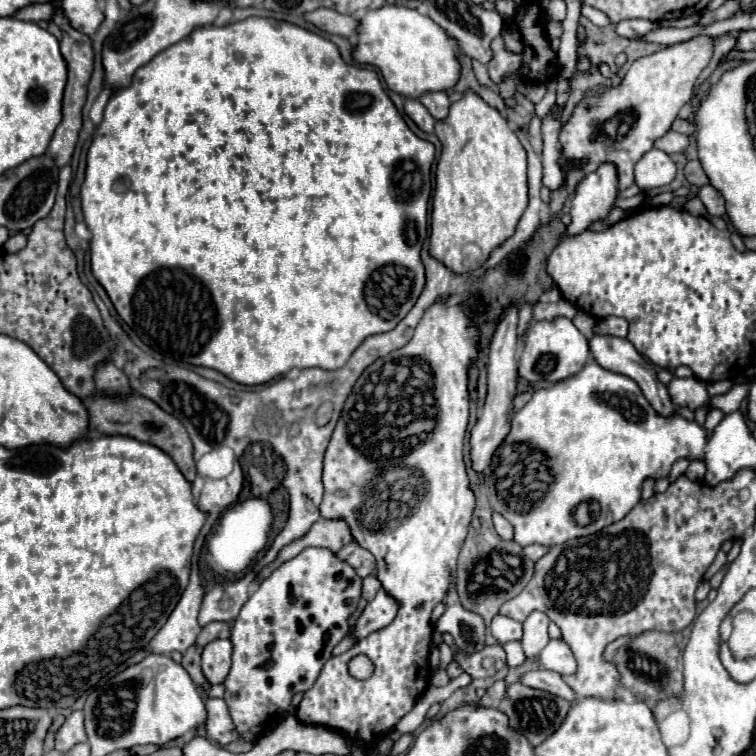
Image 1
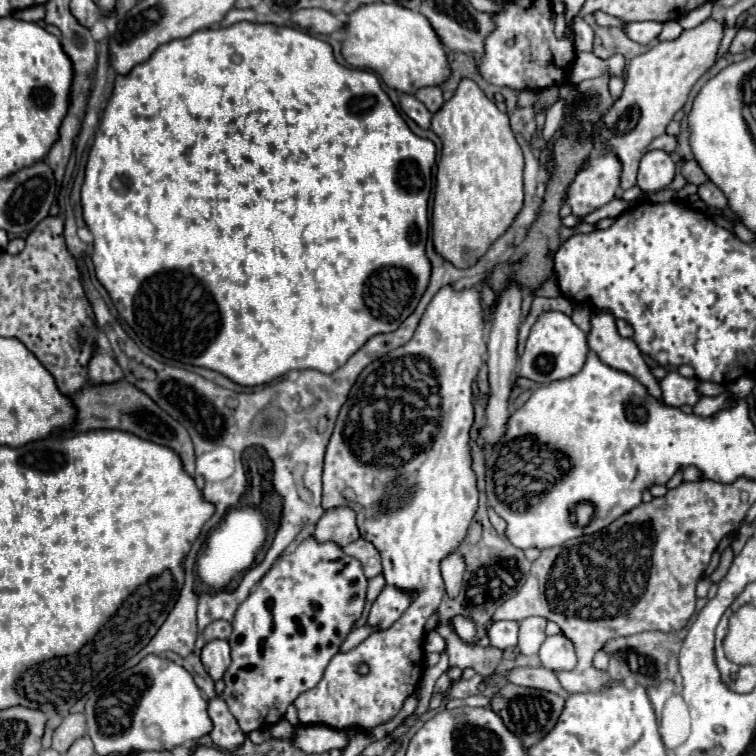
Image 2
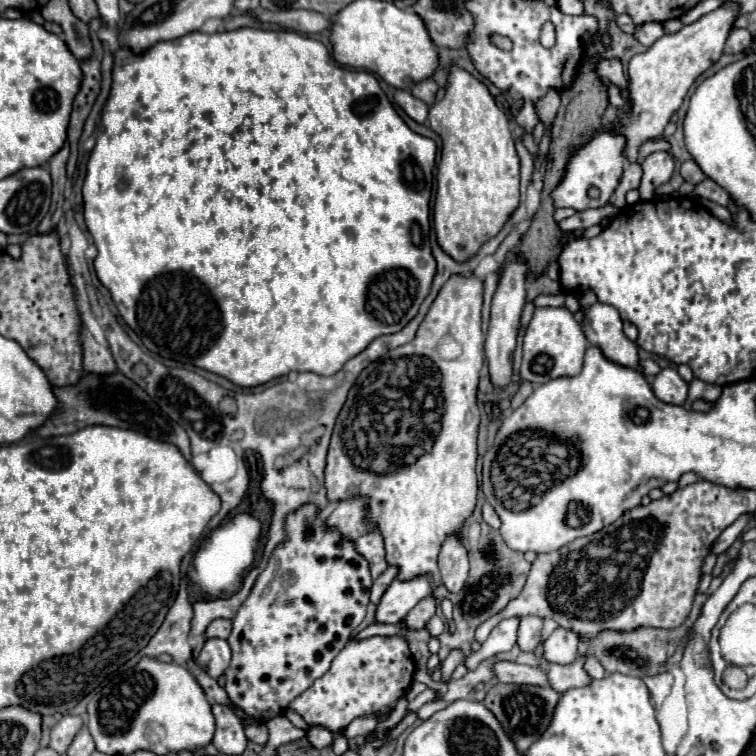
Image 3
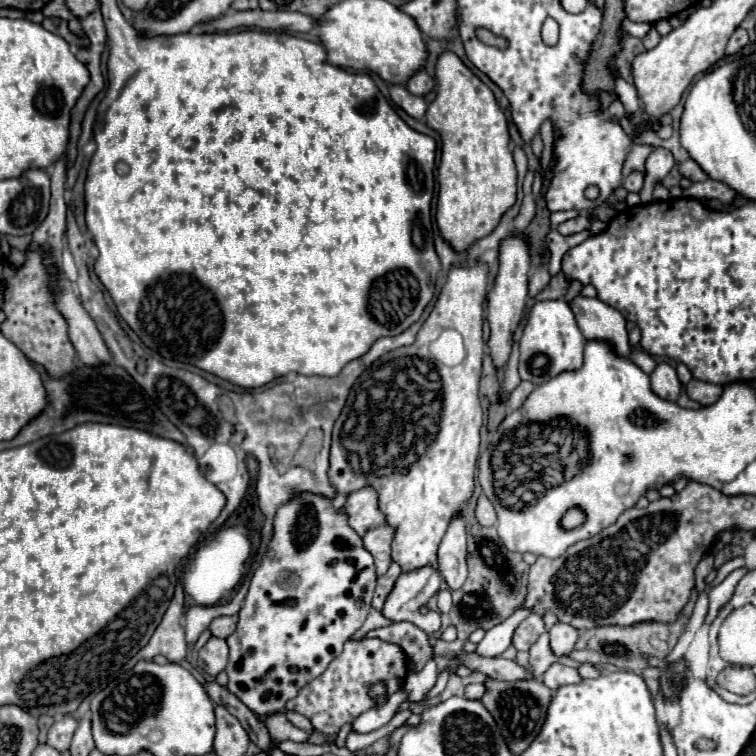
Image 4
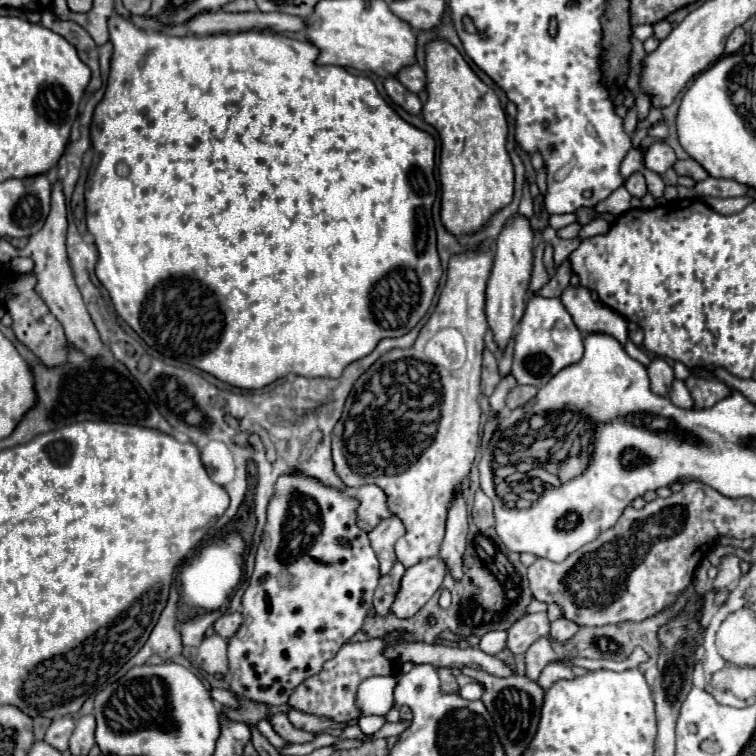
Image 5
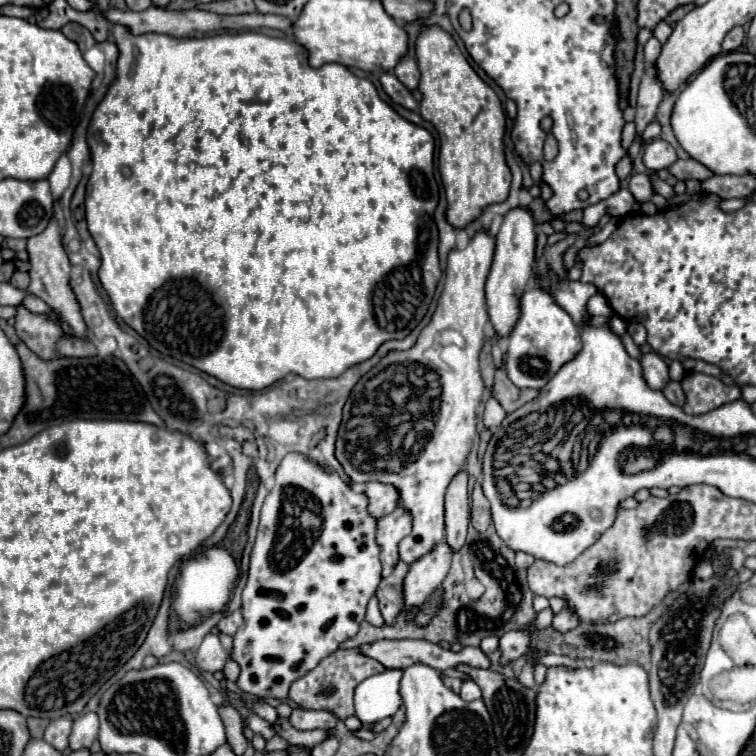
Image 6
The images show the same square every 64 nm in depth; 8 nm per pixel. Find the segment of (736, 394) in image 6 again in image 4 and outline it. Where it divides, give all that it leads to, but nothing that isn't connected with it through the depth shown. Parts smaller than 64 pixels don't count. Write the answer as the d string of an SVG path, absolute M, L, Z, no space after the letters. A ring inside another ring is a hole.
M690 380L686 384L686 394L690 400L696 400L700 402L702 406L708 406L708 404L714 404L720 394L722 394L722 386L718 384L708 384L708 382L702 382L702 380Z

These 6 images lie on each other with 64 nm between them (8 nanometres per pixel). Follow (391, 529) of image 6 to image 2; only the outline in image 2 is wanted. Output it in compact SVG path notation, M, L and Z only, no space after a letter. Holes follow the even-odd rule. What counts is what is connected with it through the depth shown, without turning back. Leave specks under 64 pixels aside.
M362 538L354 540L352 544L348 544L344 548L344 554L356 558L362 564L362 570L364 570L366 578L374 578L374 576L378 576L382 572L382 568L380 568L380 554L376 552L376 548L372 544L368 544Z

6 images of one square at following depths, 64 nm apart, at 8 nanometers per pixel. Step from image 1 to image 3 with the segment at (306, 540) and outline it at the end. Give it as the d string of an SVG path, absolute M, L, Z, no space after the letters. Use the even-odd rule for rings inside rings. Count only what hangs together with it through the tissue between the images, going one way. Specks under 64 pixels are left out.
M352 498L352 500L342 500L336 510L324 520L326 528L336 528L344 538L354 542L362 534L370 532L372 526L364 520L366 518L366 500Z

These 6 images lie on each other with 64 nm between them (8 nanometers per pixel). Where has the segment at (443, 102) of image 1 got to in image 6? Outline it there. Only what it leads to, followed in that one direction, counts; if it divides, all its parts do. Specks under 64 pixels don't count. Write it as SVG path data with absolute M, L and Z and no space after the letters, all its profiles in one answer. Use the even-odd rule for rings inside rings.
M410 56L402 58L400 64L394 68L394 76L408 88L408 90L416 90L418 82L420 82L420 70L416 60L412 60Z

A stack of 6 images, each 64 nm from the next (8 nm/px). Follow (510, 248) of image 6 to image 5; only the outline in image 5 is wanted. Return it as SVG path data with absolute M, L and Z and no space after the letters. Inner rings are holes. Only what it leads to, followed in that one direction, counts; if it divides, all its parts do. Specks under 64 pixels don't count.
M518 216L512 224L508 224L496 240L494 268L486 288L486 316L488 316L490 330L494 332L494 342L498 344L500 350L506 350L514 334L514 328L518 326L526 308L524 298L532 274L532 240L534 240L534 232L530 230L530 222L522 216Z

